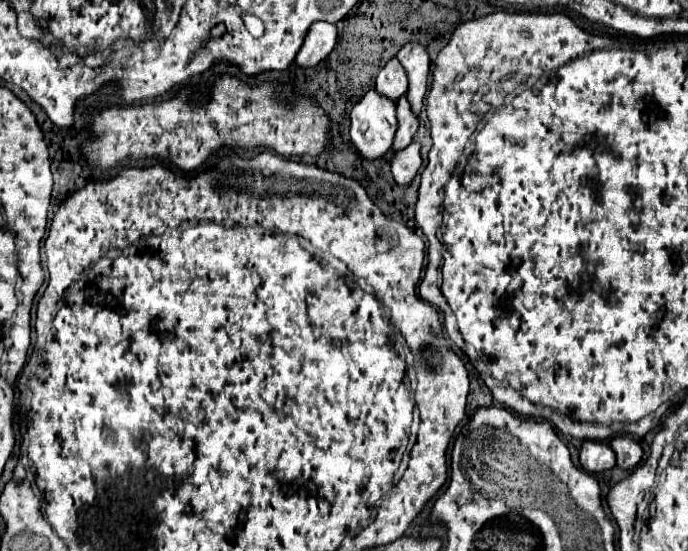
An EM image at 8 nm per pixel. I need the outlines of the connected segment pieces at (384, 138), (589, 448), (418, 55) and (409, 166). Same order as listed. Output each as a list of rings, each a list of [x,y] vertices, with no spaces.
[[[376,90],[366,92],[352,108],[350,120],[350,138],[362,156],[374,160],[392,148],[398,120],[396,104],[386,96],[380,96]]]
[[[584,442],[580,448],[580,464],[588,472],[602,472],[610,470],[616,464],[616,456],[612,448],[604,442]]]
[[[408,42],[398,52],[400,64],[408,72],[408,100],[414,112],[422,110],[422,100],[428,88],[428,74],[430,74],[430,56],[426,46],[418,42]]]
[[[412,142],[408,144],[408,148],[402,148],[400,152],[392,154],[392,176],[400,186],[408,186],[420,166],[420,142]]]

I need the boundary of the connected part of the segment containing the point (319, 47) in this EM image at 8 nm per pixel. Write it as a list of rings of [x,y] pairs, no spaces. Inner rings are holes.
[[[316,22],[312,24],[312,28],[306,34],[306,40],[296,56],[296,64],[300,64],[302,68],[308,66],[316,66],[320,60],[324,60],[334,44],[336,44],[336,26],[328,24],[328,22]]]

